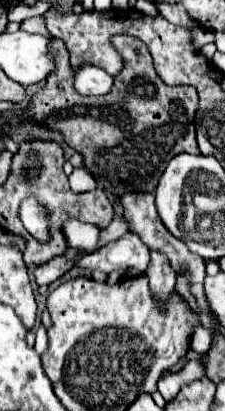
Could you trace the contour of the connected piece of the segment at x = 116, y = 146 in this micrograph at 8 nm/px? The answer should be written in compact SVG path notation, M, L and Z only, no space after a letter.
M33 16L25 18L21 22L21 30L31 34L43 34L49 38L49 50L55 60L55 70L47 76L47 84L43 90L39 90L25 112L29 116L37 118L37 122L45 122L51 128L59 130L65 136L65 142L83 154L85 168L95 176L97 186L109 190L113 196L123 196L127 190L147 190L153 192L159 180L159 174L163 172L163 166L181 152L199 154L197 140L195 140L195 112L199 108L197 90L193 86L169 86L165 84L159 74L153 68L151 54L147 46L131 36L113 36L111 44L119 52L123 60L123 70L113 76L113 88L109 94L103 94L99 98L93 96L79 96L73 88L73 70L69 64L69 54L65 48L65 42L51 36L45 26L45 16Z

